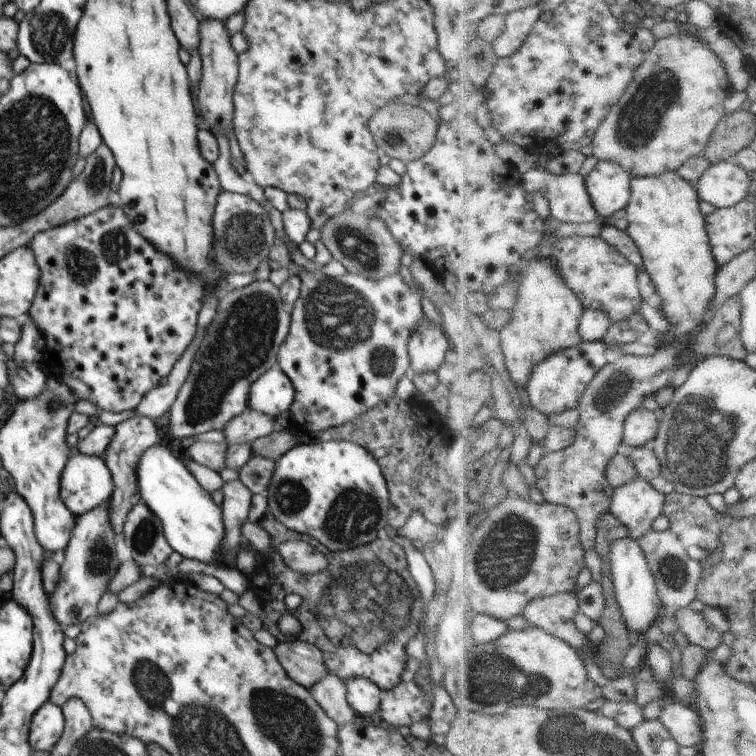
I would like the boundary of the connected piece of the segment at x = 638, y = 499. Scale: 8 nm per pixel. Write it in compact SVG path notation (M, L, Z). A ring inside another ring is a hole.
M639 476L637 480L615 490L611 512L640 541L648 535L656 520L665 513L668 496L658 492L651 482Z

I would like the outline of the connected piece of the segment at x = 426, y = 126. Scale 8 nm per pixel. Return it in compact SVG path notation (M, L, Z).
M393 102L380 108L369 121L368 129L374 138L376 147L390 159L398 159L402 163L420 159L434 145L439 119L432 111L418 106Z

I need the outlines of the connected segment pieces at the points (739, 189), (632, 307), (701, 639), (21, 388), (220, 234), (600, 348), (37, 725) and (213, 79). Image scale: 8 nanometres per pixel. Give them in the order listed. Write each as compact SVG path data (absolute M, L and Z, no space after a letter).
M733 160L713 166L698 183L702 201L714 204L718 209L737 206L750 195L752 178L741 165Z
M570 236L552 244L554 260L566 284L581 297L585 309L608 311L617 324L637 314L644 305L638 284L640 270L602 236Z
M685 607L678 615L677 622L681 631L692 643L701 645L707 650L716 650L722 645L722 633L715 632L708 626L704 616L700 612L695 612L690 607Z
M34 363L20 369L11 365L10 380L16 401L37 398L45 390L47 382L41 365Z
M222 190L214 208L212 229L214 240L209 258L222 273L253 274L274 249L275 230L267 208L247 195Z
M583 341L580 346L562 350L542 362L527 387L531 404L548 416L579 409L590 384L609 366L608 348L605 341Z
M47 701L32 718L29 742L33 751L51 751L62 737L65 719L60 707Z
M200 18L200 43L198 54L203 65L202 79L198 84L198 108L202 118L210 124L210 132L227 133L233 128L233 95L238 81L238 54L231 46L230 34L222 21L212 21Z

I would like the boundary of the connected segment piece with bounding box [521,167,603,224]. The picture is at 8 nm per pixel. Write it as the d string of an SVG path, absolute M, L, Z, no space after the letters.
M536 167L522 178L521 189L533 193L542 192L550 200L553 218L561 221L561 223L590 224L591 222L601 222L603 217L594 205L587 178L582 174L556 175Z

